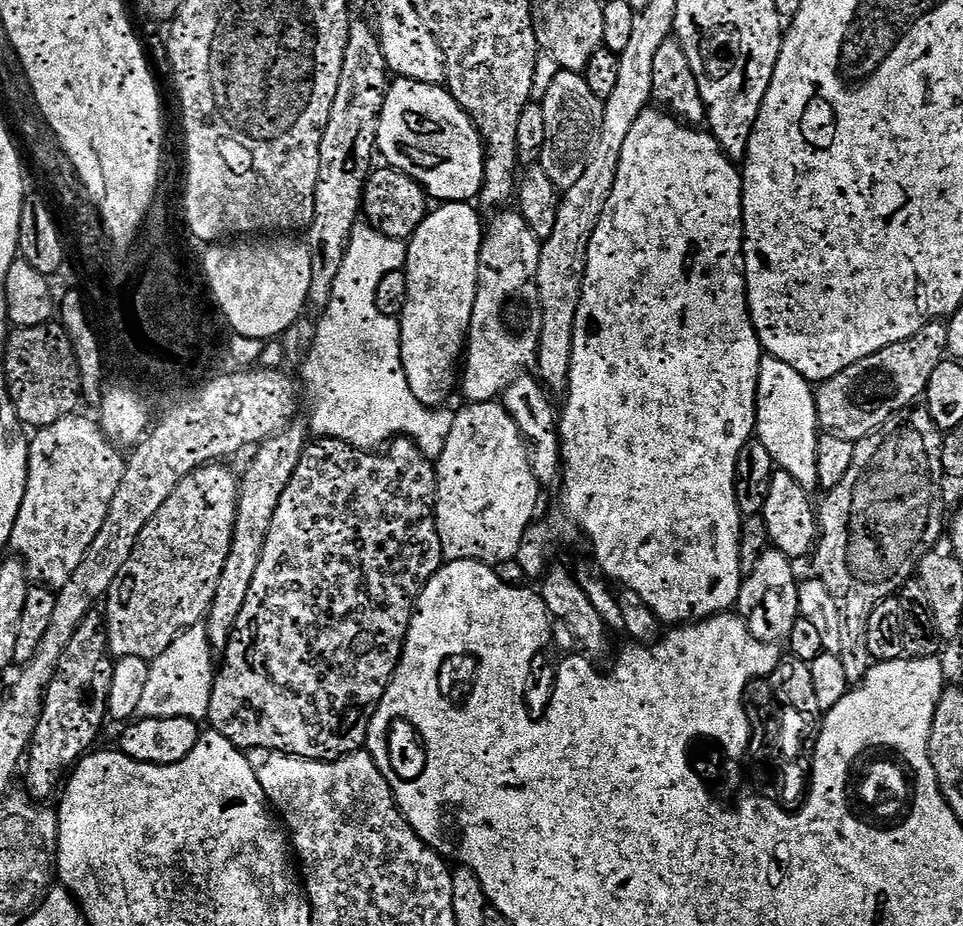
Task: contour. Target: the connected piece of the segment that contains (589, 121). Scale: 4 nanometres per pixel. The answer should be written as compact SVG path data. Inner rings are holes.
M560 70L543 100L546 118L546 142L542 146L539 168L546 170L546 178L554 182L557 190L566 190L582 178L586 162L590 162L592 151L602 130L604 101L586 86L583 75L578 72Z

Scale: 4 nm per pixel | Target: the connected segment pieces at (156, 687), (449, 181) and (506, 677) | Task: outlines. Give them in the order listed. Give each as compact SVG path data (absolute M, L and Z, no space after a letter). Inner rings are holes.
M199 623L184 632L179 632L174 638L174 642L170 642L170 646L166 646L166 650L162 650L162 654L158 654L155 660L149 663L146 688L142 690L142 702L138 702L136 711L139 719L190 718L197 722L207 721L214 679L214 664L212 668L212 644L208 641L208 632L204 627L203 623Z
M393 79L389 83L380 111L376 146L379 155L384 155L383 163L387 167L396 168L412 180L418 181L433 201L472 202L480 195L480 187L484 181L484 141L447 87Z
M477 560L441 563L440 569L420 591L408 636L412 644L416 644L416 652L432 652L436 660L444 660L444 656L452 656L452 652L476 652L476 656L480 656L480 684L494 684L494 674L488 672L496 670L496 688L512 688L512 684L516 684L516 680L524 680L524 672L528 672L528 660L532 657L534 646L540 644L540 626L544 625L548 608L539 591L515 588L496 572L499 571L493 565Z

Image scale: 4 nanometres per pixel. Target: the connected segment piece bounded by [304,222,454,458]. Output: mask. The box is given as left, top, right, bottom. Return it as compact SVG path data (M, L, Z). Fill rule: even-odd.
M367 222L357 223L356 229L352 231L352 237L348 239L348 249L346 258L342 258L342 270L338 270L338 278L334 278L334 290L328 305L322 310L324 316L320 320L320 325L316 328L316 337L312 340L312 349L308 352L308 357L304 360L304 376L308 379L308 388L312 391L312 418L310 417L310 428L317 437L330 440L341 440L355 448L365 450L376 450L381 446L397 438L407 438L415 442L422 450L422 454L429 458L438 458L446 446L446 438L450 438L450 426L454 426L454 415L447 412L447 407L427 408L418 398L414 398L414 393L406 382L406 370L402 366L402 350L400 349L400 321L395 315L387 316L382 309L376 305L376 291L380 288L380 283L387 278L391 272L396 272L405 267L408 262L408 246L403 240L395 240L386 234L382 234L377 228L373 228Z

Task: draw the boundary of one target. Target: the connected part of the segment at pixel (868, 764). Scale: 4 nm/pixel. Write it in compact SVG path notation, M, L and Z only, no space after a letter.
M862 744L859 750L848 759L848 772L842 780L842 802L846 804L848 816L853 816L856 824L871 833L896 832L896 828L904 828L908 820L912 820L912 812L916 812L916 796L920 796L920 776L916 776L907 761L904 752L899 752L892 744Z

